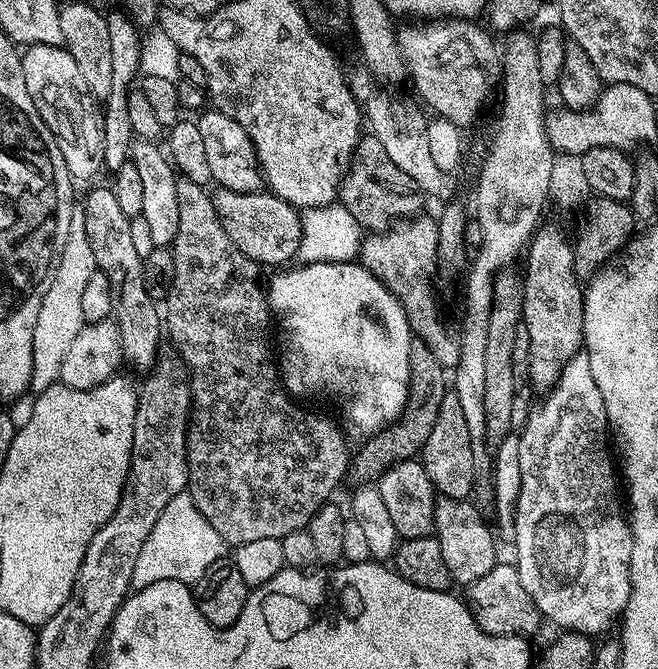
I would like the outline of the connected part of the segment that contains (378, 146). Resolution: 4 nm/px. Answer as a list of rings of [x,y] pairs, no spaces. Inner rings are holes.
[[[368,134],[356,146],[354,159],[340,182],[338,200],[346,210],[350,210],[350,214],[354,214],[361,228],[374,233],[385,231],[399,221],[415,217],[421,211],[422,193],[416,188],[414,181],[390,160],[378,138]]]

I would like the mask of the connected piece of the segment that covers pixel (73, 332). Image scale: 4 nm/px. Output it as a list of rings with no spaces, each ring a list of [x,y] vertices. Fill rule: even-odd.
[[[73,211],[70,218],[70,234],[66,234],[66,246],[62,246],[62,254],[58,258],[58,266],[54,270],[54,278],[46,290],[46,298],[38,310],[38,322],[34,326],[34,362],[32,363],[31,391],[39,394],[57,383],[62,370],[62,358],[66,358],[66,349],[84,328],[82,318],[82,294],[86,290],[86,282],[90,282],[90,274],[98,271],[94,262],[94,254],[90,251],[90,241],[86,238],[86,222],[83,211]]]

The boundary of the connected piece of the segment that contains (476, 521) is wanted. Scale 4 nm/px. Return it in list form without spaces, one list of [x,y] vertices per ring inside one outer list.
[[[440,496],[434,510],[434,535],[438,546],[442,546],[442,562],[446,562],[446,570],[452,575],[452,584],[467,586],[482,574],[490,574],[490,570],[498,563],[496,556],[496,540],[484,522],[485,517],[476,509],[471,499],[455,500],[449,496]]]

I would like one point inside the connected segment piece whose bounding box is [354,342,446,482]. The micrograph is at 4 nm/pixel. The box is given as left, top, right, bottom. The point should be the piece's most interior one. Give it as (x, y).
(403, 440)

